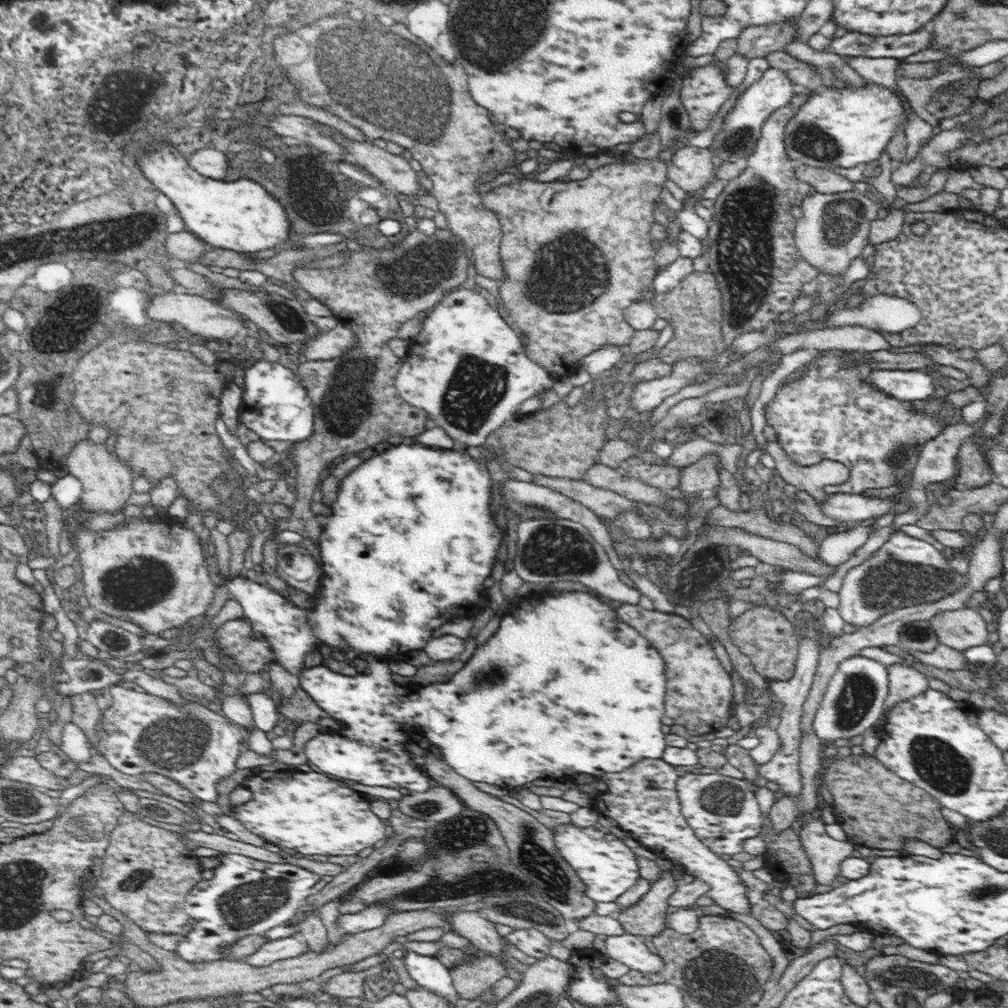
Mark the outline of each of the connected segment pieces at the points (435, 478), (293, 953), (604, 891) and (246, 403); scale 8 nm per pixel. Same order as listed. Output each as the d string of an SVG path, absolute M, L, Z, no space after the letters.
M420 444L392 445L385 452L364 461L342 480L339 487L336 500L330 504L333 511L322 523L319 537L324 580L320 578L319 581L322 588L316 610L298 608L278 592L248 577L238 575L225 579L231 596L244 609L244 620L259 637L264 636L272 644L278 665L297 678L304 668L302 660L308 652L316 650L318 640L342 650L350 646L360 654L384 656L382 659L385 661L404 659L396 658L396 654L424 648L434 638L432 632L438 628L438 622L428 620L450 620L460 616L474 618L482 608L486 608L487 593L482 583L488 576L498 574L499 569L492 568L498 550L499 556L504 558L505 519L502 511L492 519L489 471L466 453Z
M290 935L288 938L266 942L258 952L238 962L246 962L255 968L264 968L278 960L301 956L308 953L309 950L307 942L300 942L296 936Z
M571 823L559 824L552 833L558 851L583 880L586 886L585 894L596 903L616 902L624 892L628 892L640 880L637 856L622 839L612 833L594 829L592 826L578 828Z
M259 359L247 369L244 377L241 421L248 429L255 432L260 439L303 442L314 433L314 410L308 392L302 386L297 372L280 363L270 363Z

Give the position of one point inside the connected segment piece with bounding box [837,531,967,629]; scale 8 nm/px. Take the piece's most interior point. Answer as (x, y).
(904, 572)

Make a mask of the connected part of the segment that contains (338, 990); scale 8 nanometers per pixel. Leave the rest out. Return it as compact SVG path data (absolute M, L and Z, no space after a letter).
M368 970L323 977L320 979L321 989L338 998L365 998L368 996L368 990L365 985L364 972L368 972Z

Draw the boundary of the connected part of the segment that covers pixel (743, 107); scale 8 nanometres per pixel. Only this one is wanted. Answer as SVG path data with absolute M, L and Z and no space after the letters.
M770 67L749 88L744 90L742 96L739 96L735 105L727 112L721 129L707 150L716 154L722 162L743 163L756 148L763 122L775 110L790 104L791 98L794 93L798 93L798 90L799 87L790 80L784 71Z

